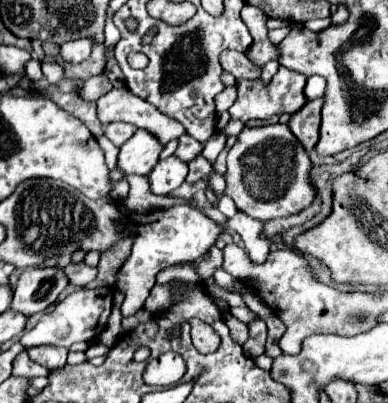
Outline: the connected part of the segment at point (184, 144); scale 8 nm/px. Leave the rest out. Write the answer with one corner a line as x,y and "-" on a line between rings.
183,135
183,137
179,137
179,147
177,147
177,151
175,151
175,155
179,157
179,159
183,159
183,161
193,161
199,153
203,151
203,145
197,141
197,139
193,139
193,137
189,137
189,135

